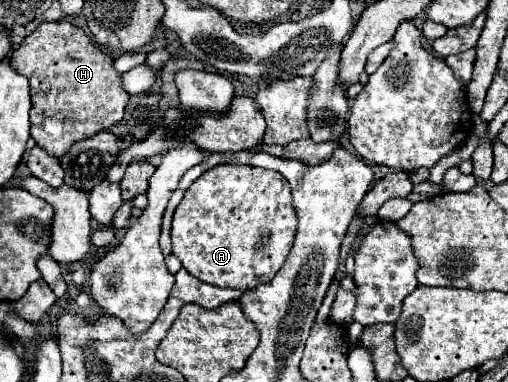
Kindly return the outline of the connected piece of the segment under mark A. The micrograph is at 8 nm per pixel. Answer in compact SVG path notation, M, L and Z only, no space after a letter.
M218 165L210 171L206 171L202 177L198 177L190 189L184 193L184 199L180 201L180 205L174 211L174 221L172 221L172 253L182 261L184 269L198 277L200 281L208 283L208 285L216 285L216 287L238 287L238 289L254 289L260 283L268 283L278 269L282 267L286 255L290 253L292 241L296 235L296 211L292 205L292 195L290 195L290 187L286 183L286 179L282 175L278 175L276 171L268 171L268 169L260 169L260 167L246 167L246 165Z

